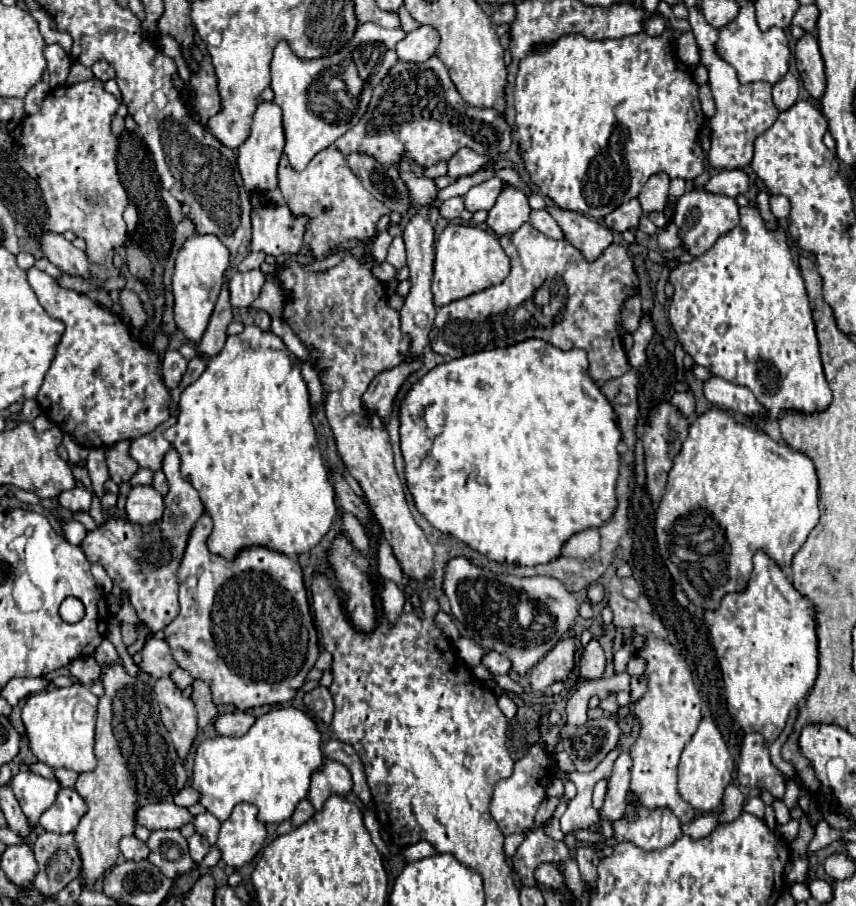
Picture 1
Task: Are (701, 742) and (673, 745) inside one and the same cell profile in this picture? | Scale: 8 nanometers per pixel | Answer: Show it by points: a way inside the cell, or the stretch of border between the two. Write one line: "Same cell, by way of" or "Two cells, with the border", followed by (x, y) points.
Two cells, with the border (697, 813), (695, 808), (689, 802), (686, 802), (678, 792), (677, 767), (684, 746), (692, 739), (694, 732), (698, 729), (705, 715)

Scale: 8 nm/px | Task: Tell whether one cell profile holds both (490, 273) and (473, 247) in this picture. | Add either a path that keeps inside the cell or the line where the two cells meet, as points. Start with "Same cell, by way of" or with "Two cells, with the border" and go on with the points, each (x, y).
Same cell, by way of (483, 260)

